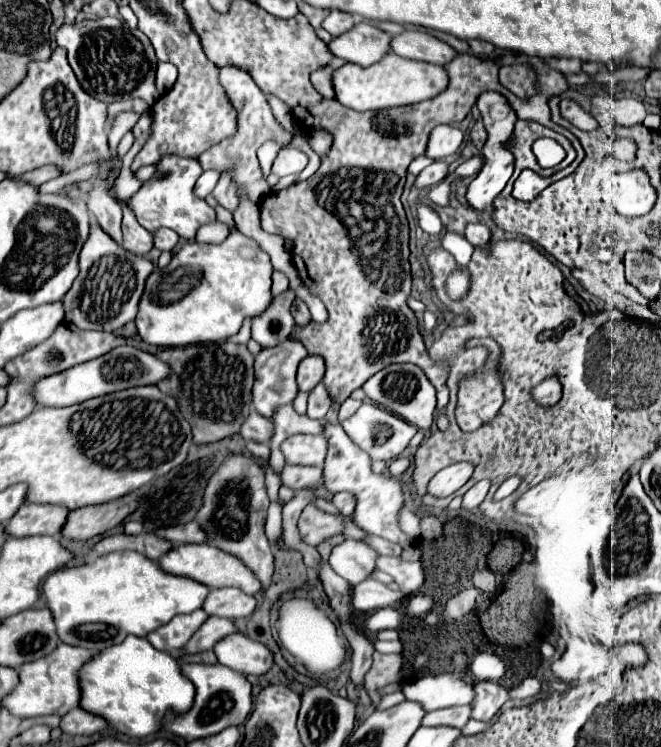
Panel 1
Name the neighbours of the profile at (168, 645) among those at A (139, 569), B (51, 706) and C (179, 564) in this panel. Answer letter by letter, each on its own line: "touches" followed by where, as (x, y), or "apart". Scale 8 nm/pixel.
A: touches (170, 620)
B: apart
C: apart

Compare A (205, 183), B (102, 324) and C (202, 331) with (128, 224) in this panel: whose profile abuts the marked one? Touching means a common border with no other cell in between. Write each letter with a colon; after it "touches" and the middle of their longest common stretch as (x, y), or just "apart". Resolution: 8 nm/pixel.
A: apart
B: touches (130, 251)
C: apart

